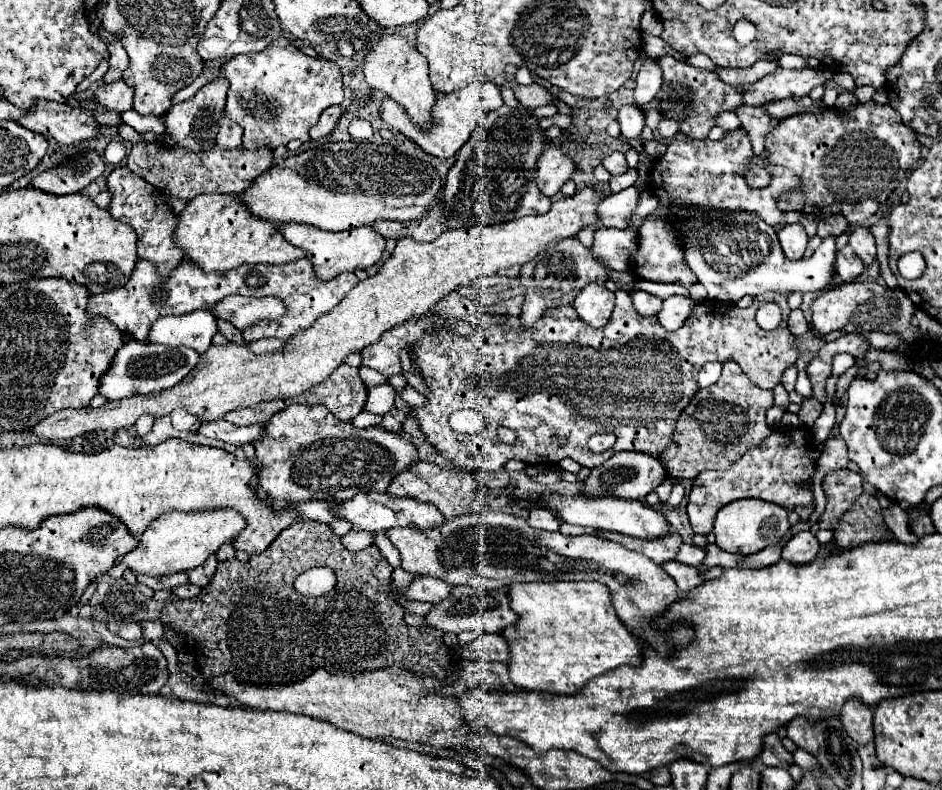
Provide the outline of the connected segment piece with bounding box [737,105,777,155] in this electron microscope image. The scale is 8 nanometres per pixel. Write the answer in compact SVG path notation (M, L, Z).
M741 105L741 109L737 109L737 117L749 131L753 152L760 155L765 149L765 135L777 125L777 121L771 119L761 107L757 109L751 105Z

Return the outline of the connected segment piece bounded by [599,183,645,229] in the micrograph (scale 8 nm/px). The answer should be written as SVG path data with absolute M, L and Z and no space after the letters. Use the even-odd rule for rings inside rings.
M645 183L641 185L631 185L619 193L613 193L605 197L599 205L603 225L605 227L617 227L617 229L627 229L629 227L629 217L633 217L633 209L637 207L637 201L641 199L641 193L645 191Z

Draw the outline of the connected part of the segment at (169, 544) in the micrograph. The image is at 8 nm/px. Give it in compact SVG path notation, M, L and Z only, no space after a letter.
M211 509L193 513L171 511L155 519L155 523L141 535L139 547L119 557L119 563L133 573L143 573L151 577L165 577L179 571L189 571L197 565L203 565L209 555L217 553L219 547L229 543L243 527L245 519L235 509Z

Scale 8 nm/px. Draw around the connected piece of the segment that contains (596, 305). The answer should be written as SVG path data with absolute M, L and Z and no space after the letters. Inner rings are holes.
M589 283L573 301L573 307L579 313L579 317L591 327L607 325L613 313L613 305L615 293L599 283Z

